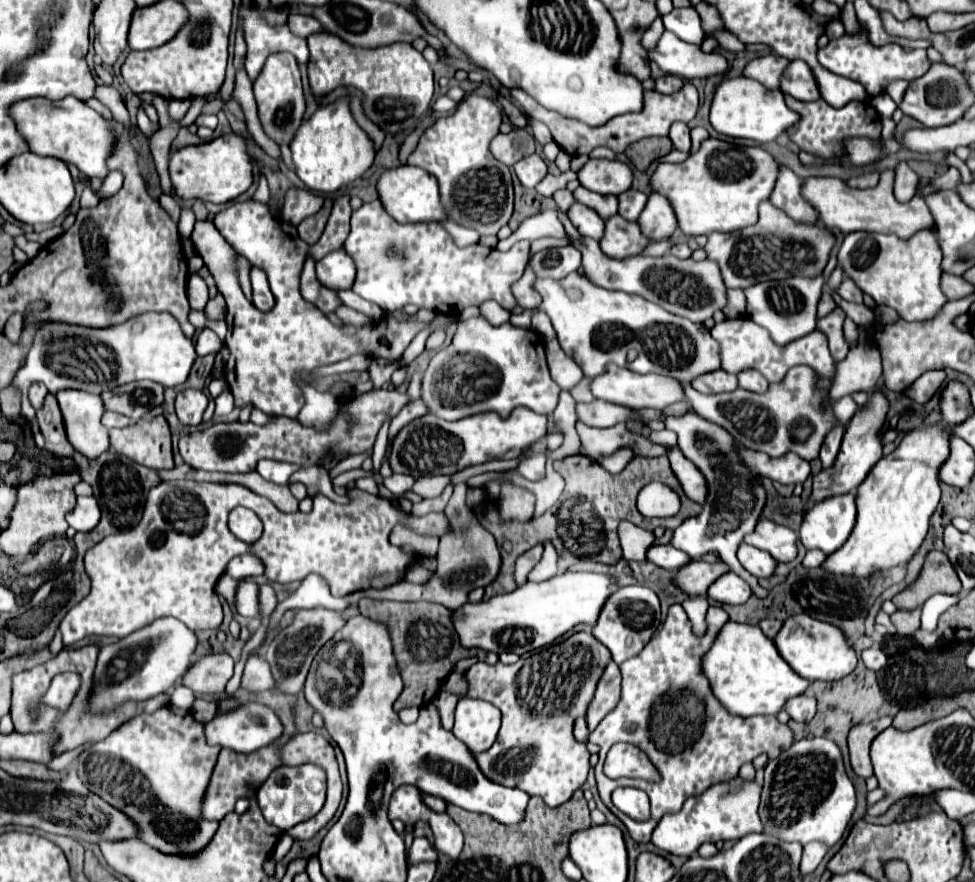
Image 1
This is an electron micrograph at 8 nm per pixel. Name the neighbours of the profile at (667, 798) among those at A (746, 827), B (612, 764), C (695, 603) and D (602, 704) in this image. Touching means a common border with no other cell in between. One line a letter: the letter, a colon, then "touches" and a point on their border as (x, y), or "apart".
A: touches (686, 799)
B: touches (631, 777)
C: touches (690, 623)
D: touches (616, 703)

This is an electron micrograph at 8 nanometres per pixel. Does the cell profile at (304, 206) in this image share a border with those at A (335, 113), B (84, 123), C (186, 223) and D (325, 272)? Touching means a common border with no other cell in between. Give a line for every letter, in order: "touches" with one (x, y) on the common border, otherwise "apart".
A: touches (313, 191)
B: apart
C: apart
D: apart

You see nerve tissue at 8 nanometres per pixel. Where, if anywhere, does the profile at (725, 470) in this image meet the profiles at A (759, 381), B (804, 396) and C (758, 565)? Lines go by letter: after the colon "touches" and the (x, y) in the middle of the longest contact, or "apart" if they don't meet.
A: apart
B: touches (719, 425)
C: touches (742, 565)

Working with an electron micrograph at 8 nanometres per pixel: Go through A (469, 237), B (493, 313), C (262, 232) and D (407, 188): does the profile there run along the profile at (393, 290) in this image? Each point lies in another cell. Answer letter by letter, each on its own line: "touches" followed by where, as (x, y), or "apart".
A: touches (454, 239)
B: touches (497, 303)
C: touches (349, 229)
D: touches (407, 222)

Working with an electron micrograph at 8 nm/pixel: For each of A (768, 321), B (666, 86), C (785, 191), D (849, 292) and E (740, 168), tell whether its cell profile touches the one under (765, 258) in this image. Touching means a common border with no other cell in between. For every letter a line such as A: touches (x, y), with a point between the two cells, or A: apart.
A: touches (782, 278)
B: apart
C: touches (790, 217)
D: apart
E: touches (745, 226)

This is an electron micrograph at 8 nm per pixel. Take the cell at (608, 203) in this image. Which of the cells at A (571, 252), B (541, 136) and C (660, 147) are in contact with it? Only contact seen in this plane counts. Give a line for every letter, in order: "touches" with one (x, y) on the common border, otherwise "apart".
A: apart
B: apart
C: apart

